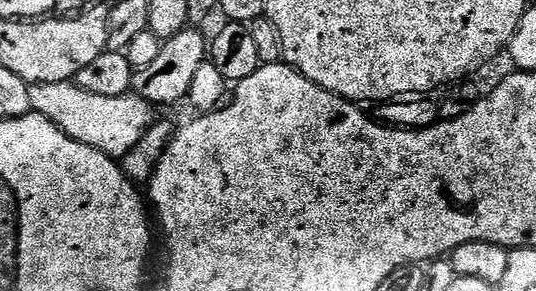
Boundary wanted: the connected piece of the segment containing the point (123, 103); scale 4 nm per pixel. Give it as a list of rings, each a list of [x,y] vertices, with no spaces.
[[[74,80],[64,82],[48,82],[47,84],[30,85],[30,106],[44,118],[48,118],[68,138],[76,138],[76,142],[84,142],[84,146],[92,146],[104,154],[121,158],[132,150],[144,138],[144,134],[154,124],[156,108],[144,98],[133,94],[107,98],[101,94],[91,94]]]

